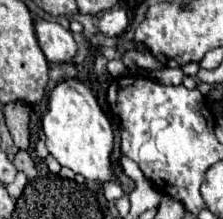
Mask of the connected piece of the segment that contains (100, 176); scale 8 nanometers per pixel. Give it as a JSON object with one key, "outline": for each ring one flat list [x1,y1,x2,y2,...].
{"outline":[[77,79,59,81,49,97,49,111,43,117,43,133,49,153,59,161,59,165,83,175,89,181,107,183,113,179,111,169,111,149,113,149,113,129,91,89]]}

